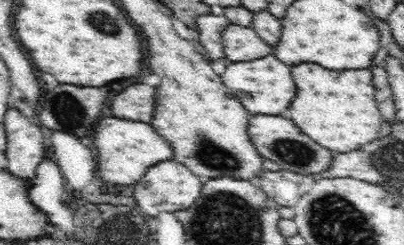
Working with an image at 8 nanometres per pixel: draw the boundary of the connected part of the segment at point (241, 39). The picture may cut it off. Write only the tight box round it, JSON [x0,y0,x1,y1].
[220,24,272,62]

